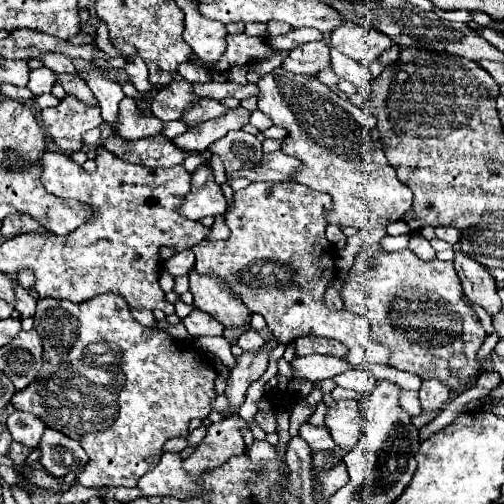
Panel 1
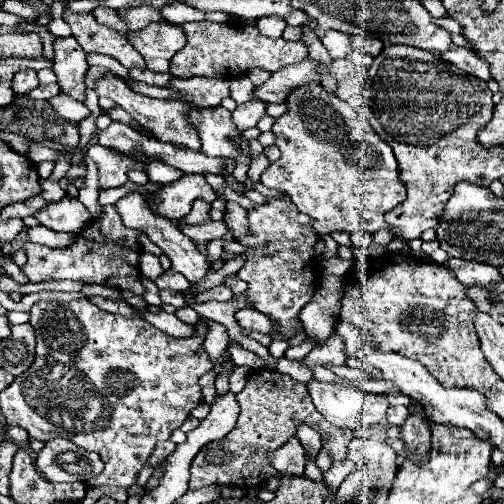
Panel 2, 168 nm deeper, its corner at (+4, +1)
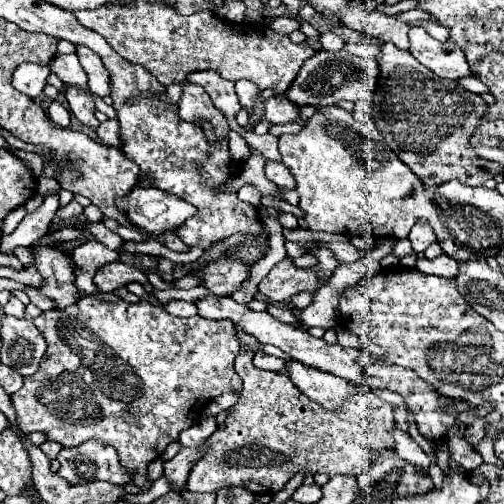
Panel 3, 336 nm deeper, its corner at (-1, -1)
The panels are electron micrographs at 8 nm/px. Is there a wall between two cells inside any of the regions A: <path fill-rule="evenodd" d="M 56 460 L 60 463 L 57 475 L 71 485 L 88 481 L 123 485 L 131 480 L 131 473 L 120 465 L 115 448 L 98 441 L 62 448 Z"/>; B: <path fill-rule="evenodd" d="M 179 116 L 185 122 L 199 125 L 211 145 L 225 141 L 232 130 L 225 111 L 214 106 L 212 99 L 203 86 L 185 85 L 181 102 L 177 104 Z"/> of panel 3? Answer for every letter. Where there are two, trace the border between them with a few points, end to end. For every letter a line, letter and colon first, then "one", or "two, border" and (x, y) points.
A: one
B: one

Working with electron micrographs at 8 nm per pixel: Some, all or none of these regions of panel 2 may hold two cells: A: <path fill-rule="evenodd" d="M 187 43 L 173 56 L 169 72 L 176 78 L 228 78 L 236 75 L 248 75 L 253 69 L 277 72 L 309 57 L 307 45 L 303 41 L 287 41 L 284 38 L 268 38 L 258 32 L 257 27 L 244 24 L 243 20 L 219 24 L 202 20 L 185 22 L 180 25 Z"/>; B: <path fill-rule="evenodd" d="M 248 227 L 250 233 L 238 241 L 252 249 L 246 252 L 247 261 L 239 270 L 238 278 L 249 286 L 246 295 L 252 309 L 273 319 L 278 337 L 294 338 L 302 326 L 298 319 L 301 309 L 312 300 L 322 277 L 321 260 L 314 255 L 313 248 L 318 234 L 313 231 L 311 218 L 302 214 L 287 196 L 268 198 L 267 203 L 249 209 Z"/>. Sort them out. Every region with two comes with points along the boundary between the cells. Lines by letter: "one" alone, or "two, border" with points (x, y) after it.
A: one
B: one

